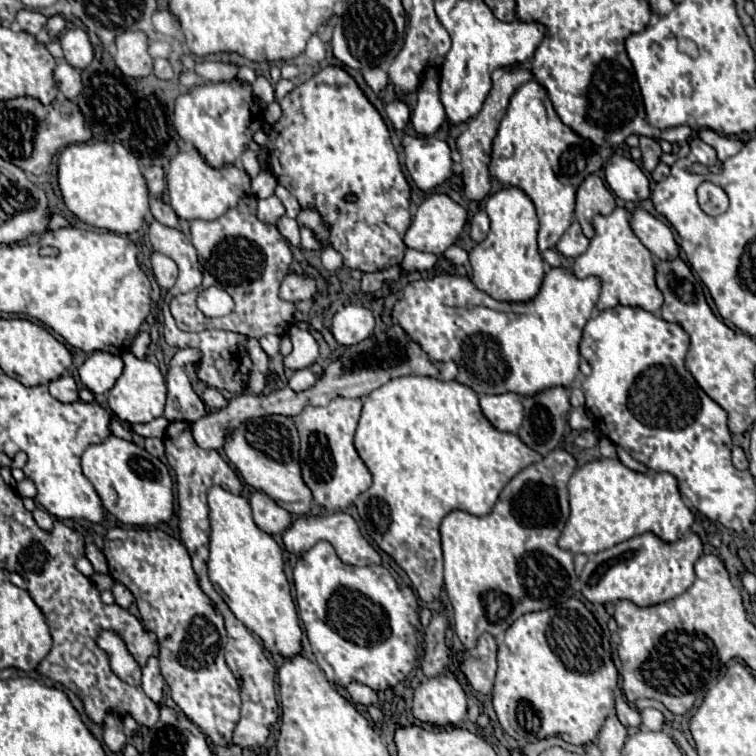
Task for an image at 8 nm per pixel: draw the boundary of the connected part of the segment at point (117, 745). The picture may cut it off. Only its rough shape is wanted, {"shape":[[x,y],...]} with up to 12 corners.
{"shape":[[116,715],[104,719],[104,743],[112,753],[126,745]]}

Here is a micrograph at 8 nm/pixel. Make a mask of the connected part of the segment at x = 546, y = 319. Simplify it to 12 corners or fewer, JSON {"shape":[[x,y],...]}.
{"shape":[[550,269],[514,313],[468,276],[386,297],[434,363],[486,395],[572,387],[598,277]]}

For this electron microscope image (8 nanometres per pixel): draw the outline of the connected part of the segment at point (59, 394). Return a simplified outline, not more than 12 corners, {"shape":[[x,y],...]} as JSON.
{"shape":[[70,375],[48,385],[50,395],[66,403],[78,401],[78,387]]}

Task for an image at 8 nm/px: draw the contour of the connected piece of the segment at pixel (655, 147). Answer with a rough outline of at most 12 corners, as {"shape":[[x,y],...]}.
{"shape":[[640,137],[642,169],[654,171],[662,153],[660,145],[650,137]]}

